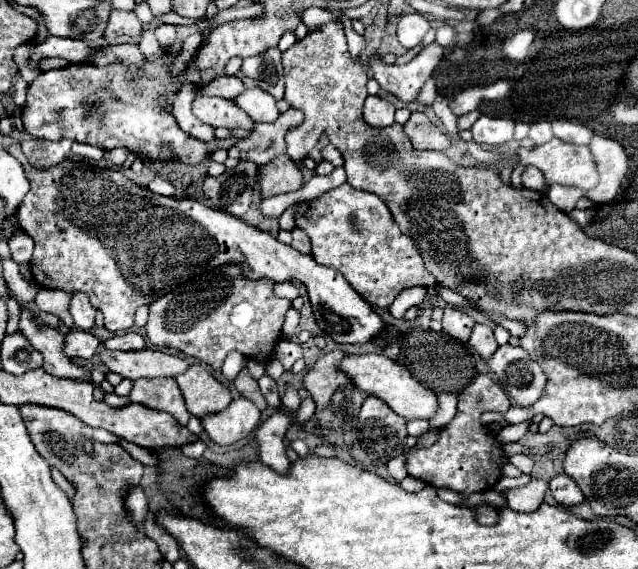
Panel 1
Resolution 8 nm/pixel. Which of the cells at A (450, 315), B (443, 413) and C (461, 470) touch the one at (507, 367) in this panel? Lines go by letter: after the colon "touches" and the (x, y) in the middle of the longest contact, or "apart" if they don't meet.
A: apart
B: apart
C: touches (501, 387)

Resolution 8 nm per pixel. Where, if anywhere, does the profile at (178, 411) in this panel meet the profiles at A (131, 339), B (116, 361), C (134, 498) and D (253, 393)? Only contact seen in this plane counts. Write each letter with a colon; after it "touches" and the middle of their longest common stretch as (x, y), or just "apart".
A: apart
B: touches (153, 379)
C: apart
D: apart

